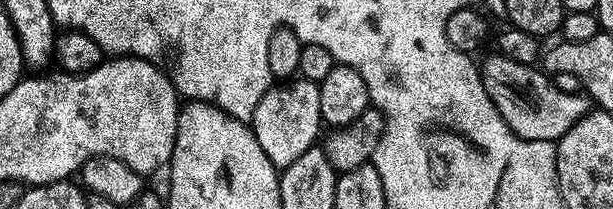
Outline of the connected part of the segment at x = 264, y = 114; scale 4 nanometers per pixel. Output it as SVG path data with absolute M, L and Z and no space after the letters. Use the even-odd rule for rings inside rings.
M304 78L297 81L270 87L259 100L251 119L251 129L256 136L256 142L273 165L281 170L309 150L318 141L319 130L323 128L320 85Z

